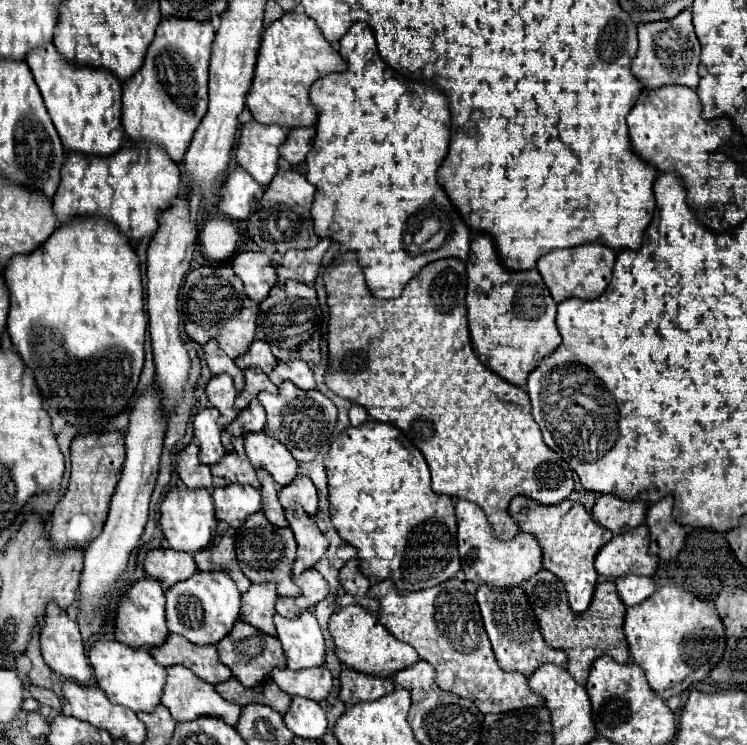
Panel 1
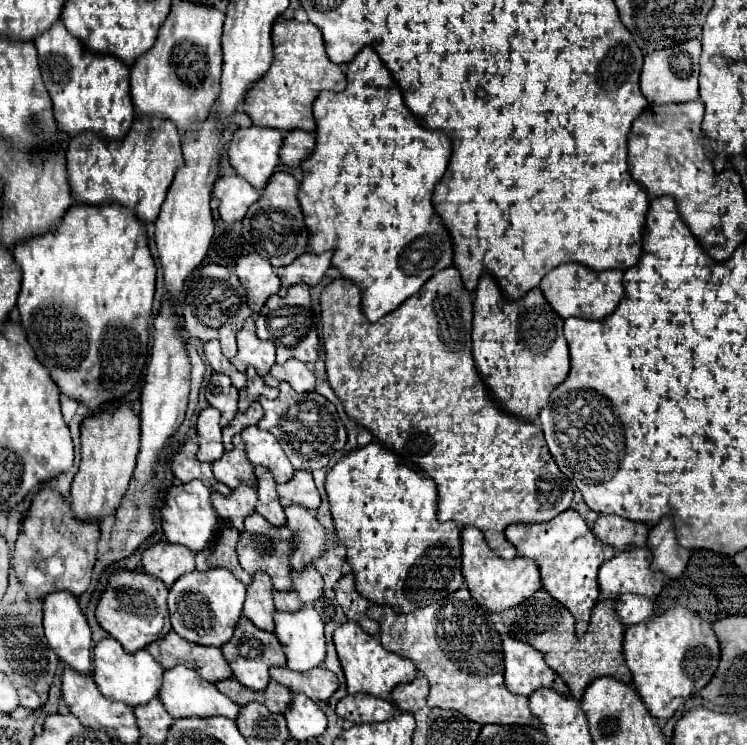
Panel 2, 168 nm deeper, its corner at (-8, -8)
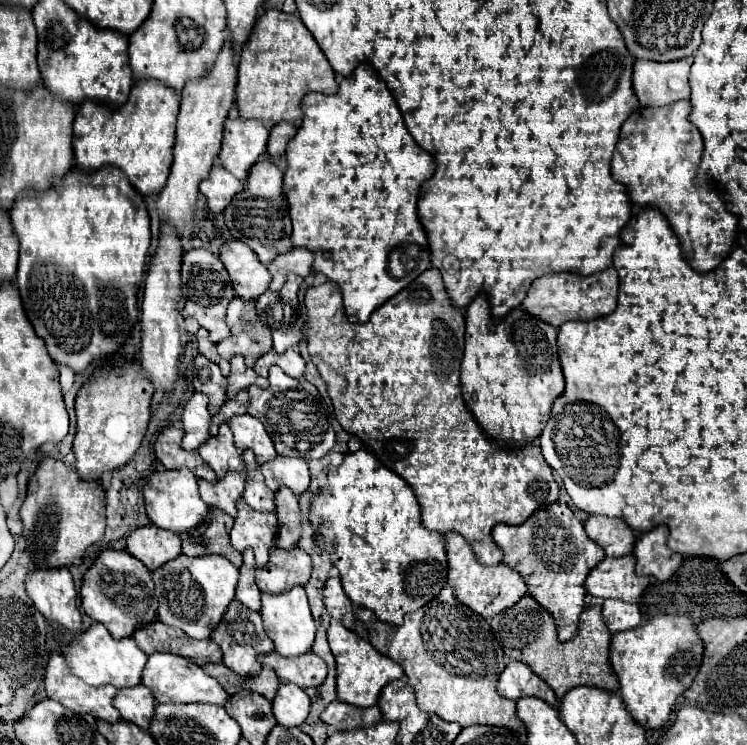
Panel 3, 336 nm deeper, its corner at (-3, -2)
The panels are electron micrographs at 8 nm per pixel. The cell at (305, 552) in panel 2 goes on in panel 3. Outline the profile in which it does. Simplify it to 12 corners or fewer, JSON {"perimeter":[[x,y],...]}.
{"perimeter":[[276,491],[276,547],[294,549],[302,537],[298,497]]}

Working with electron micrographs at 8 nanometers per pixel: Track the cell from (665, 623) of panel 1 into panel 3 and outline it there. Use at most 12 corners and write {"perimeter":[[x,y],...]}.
{"perimeter":[[688,615],[616,633],[610,663],[630,715],[662,727],[704,643]]}

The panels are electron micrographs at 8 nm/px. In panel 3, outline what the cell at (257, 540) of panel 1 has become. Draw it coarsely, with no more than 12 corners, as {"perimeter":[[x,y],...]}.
{"perimeter":[[244,499],[230,531],[236,551],[252,549],[256,565],[268,563],[278,519]]}

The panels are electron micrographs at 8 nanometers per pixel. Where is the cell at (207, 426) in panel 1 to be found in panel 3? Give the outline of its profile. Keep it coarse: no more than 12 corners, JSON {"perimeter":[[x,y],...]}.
{"perimeter":[[194,393],[182,413],[186,451],[210,439],[208,397]]}

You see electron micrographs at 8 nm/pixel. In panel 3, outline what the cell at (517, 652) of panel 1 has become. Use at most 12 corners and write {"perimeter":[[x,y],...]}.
{"perimeter":[[510,661],[498,693],[518,701],[542,697],[558,707],[558,697],[522,661]]}

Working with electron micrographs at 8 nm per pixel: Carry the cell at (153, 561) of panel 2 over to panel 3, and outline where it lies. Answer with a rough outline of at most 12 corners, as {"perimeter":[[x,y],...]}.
{"perimeter":[[146,525],[128,553],[156,571],[182,553],[172,531]]}

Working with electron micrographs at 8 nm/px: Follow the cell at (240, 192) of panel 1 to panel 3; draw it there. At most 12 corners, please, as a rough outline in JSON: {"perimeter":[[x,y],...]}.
{"perimeter":[[212,167],[200,185],[208,209],[222,213],[244,183]]}

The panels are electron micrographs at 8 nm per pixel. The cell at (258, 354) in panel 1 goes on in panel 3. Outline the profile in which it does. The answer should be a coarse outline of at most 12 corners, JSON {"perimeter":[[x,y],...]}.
{"perimeter":[[236,297],[226,323],[232,335],[220,357],[242,355],[254,367],[272,349],[270,329],[254,303]]}

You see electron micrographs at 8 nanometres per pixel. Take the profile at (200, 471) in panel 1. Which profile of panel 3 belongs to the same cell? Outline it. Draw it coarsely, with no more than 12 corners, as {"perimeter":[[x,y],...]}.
{"perimeter":[[166,427],[156,457],[166,469],[196,469],[198,453],[182,449],[184,429]]}

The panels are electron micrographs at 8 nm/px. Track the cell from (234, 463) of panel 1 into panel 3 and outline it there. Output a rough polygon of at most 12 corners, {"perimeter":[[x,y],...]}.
{"perimeter":[[220,425],[198,453],[222,479],[228,471],[246,473],[232,431]]}

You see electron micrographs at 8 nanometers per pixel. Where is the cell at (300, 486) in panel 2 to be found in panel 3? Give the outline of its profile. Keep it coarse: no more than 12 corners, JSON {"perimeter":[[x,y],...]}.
{"perimeter":[[278,455],[260,469],[272,491],[310,487],[308,463]]}

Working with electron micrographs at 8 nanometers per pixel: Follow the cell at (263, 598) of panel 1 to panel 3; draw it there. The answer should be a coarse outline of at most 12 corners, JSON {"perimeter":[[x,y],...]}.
{"perimeter":[[246,549],[236,599],[260,611],[260,589],[254,581],[254,553]]}

